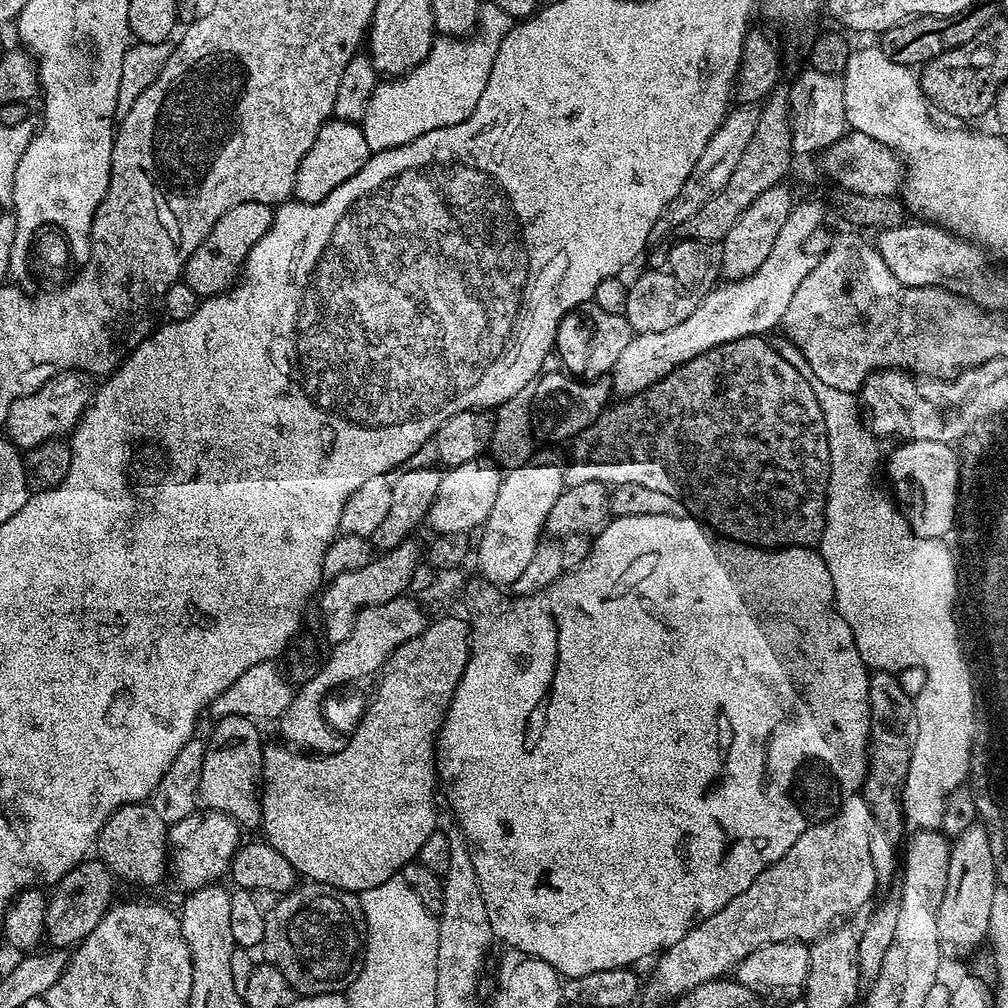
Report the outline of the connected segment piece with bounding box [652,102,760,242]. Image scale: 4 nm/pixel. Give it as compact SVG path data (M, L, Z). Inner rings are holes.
M744 102L739 106L741 108L733 107L724 117L722 126L718 126L714 138L710 138L710 142L706 142L706 150L702 150L702 158L698 158L694 170L690 170L690 178L686 178L682 190L676 195L674 202L670 202L670 206L665 208L663 214L658 218L658 222L654 222L653 241L658 242L671 228L672 230L679 229L681 224L698 214L698 210L702 209L703 204L718 195L729 182L730 174L738 166L738 161L742 159L742 154L746 151L750 138L754 138L754 129L757 128L760 117L760 108L755 103Z

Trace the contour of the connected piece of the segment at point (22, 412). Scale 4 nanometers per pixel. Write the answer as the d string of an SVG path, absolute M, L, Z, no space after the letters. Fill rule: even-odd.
M75 371L54 374L29 396L18 398L9 406L7 439L11 440L15 448L27 450L48 440L67 437L83 418L93 395L94 380L89 373Z

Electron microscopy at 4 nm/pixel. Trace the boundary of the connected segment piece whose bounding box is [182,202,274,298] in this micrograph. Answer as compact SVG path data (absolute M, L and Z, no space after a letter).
M238 202L238 206L230 206L230 210L226 210L218 222L214 222L214 230L202 238L198 250L190 254L182 273L186 286L190 286L200 298L225 295L240 279L254 242L258 242L258 238L270 230L273 211L273 205L262 202Z

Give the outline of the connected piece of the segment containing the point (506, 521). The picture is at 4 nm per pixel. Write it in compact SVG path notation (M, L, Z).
M536 460L517 464L503 473L501 490L483 527L479 529L480 545L475 545L474 560L480 563L479 575L499 586L510 586L524 573L534 550L545 535L550 508L566 487L565 465L552 460Z

